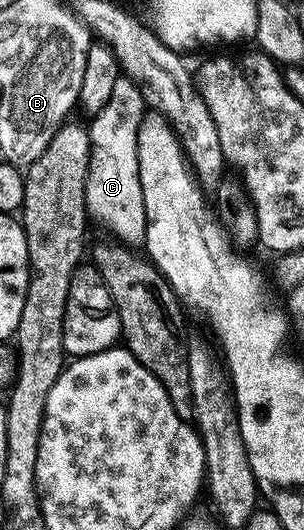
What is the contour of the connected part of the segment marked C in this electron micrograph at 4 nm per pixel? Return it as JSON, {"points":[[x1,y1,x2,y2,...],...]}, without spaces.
{"points":[[119,76,112,88,112,96,104,108,100,108,88,122,90,132,90,167,86,181,86,209,108,226,120,242,124,244,138,244,146,236,146,213,144,212,144,188,140,188,140,164,138,163,138,133,143,114,148,107,142,98,142,89,125,76]]}

